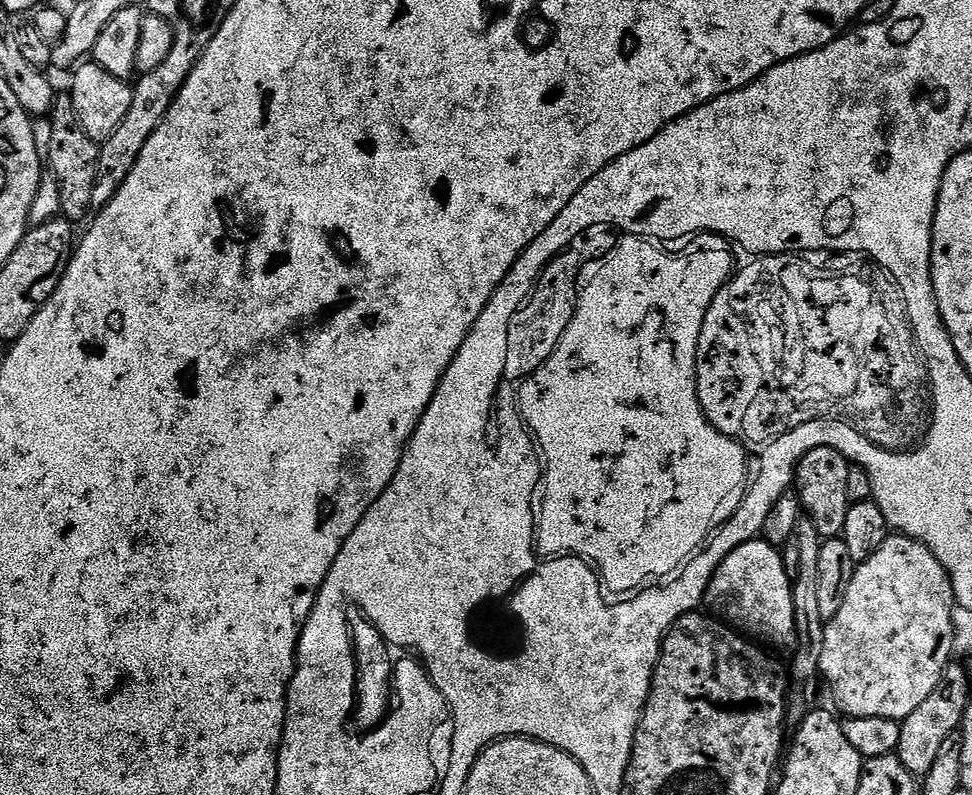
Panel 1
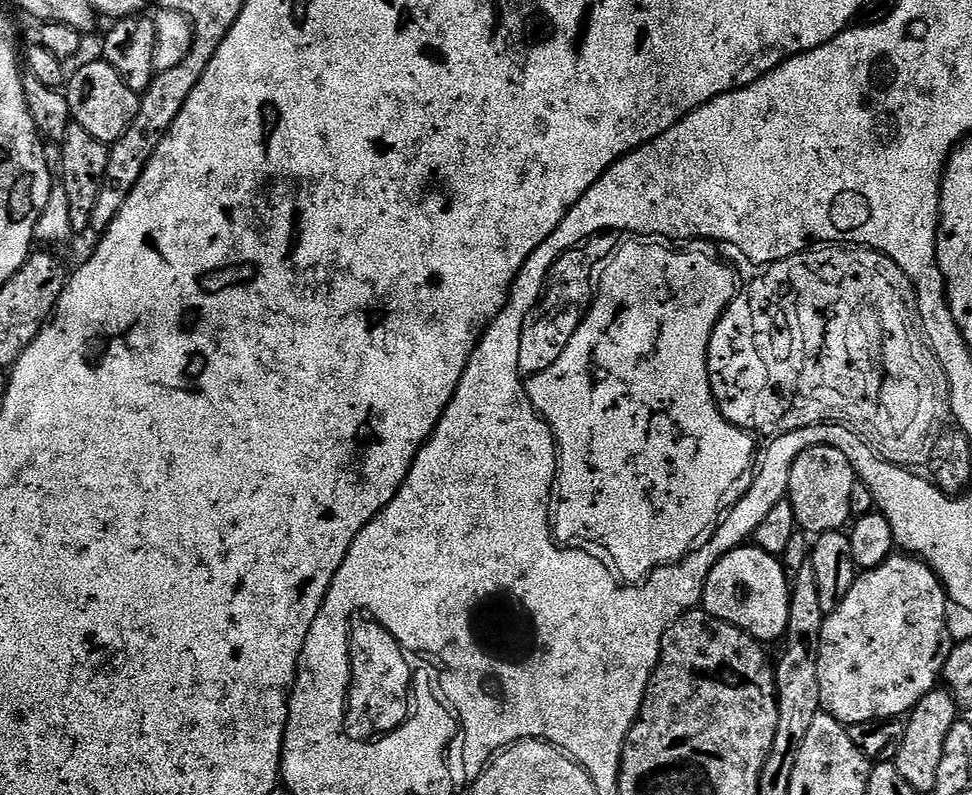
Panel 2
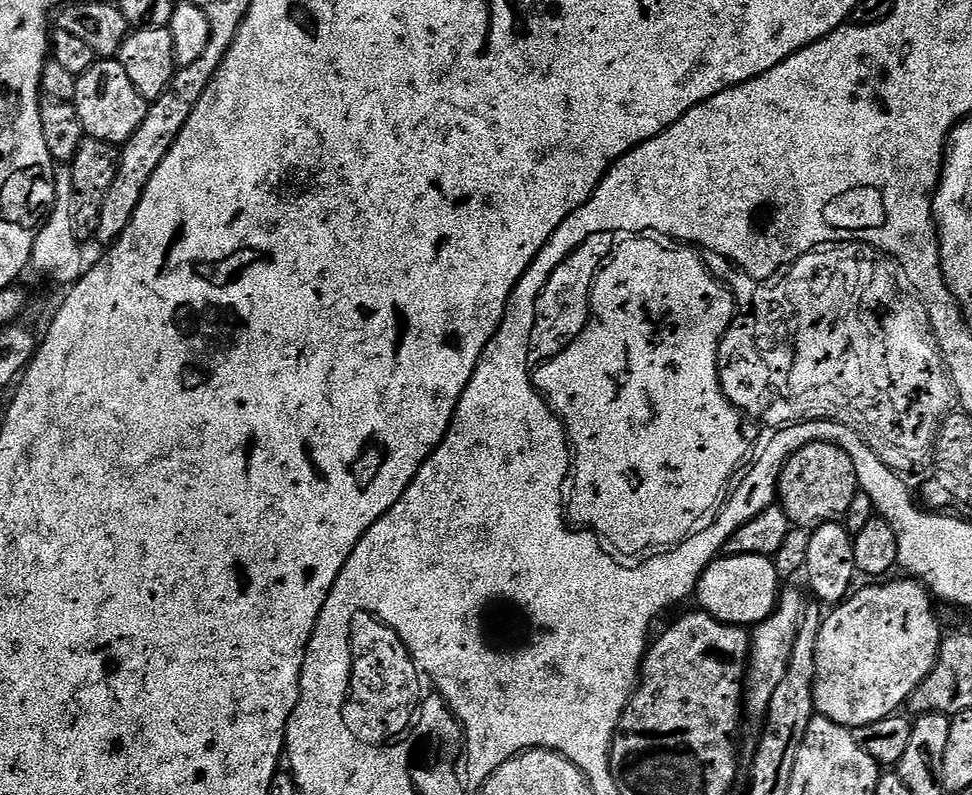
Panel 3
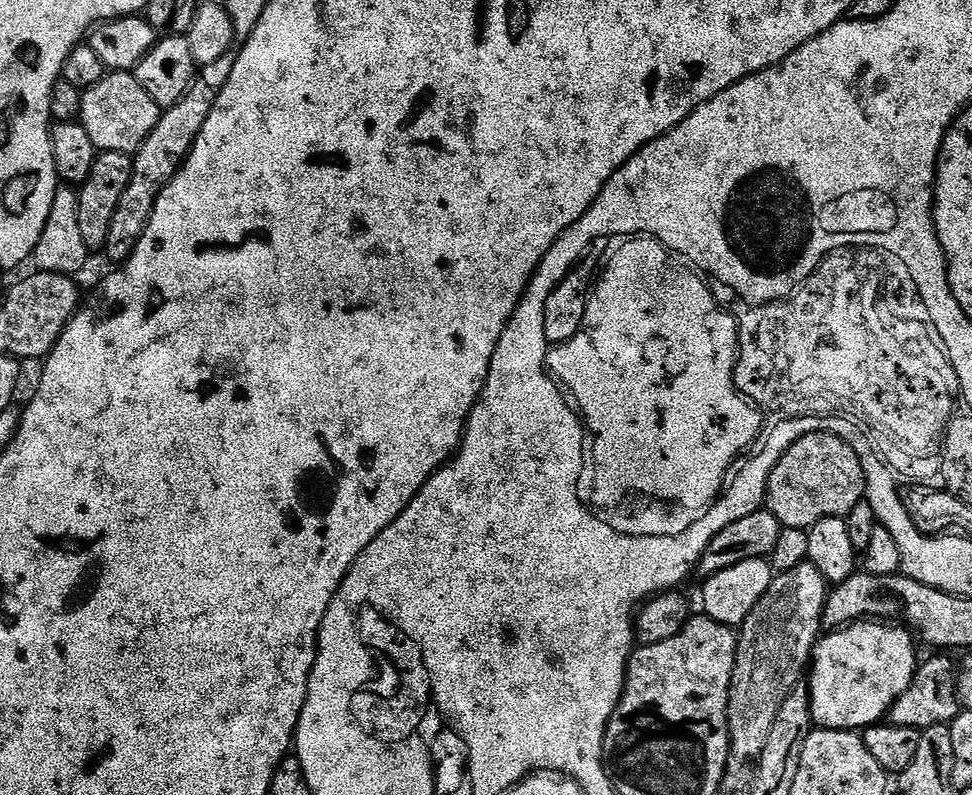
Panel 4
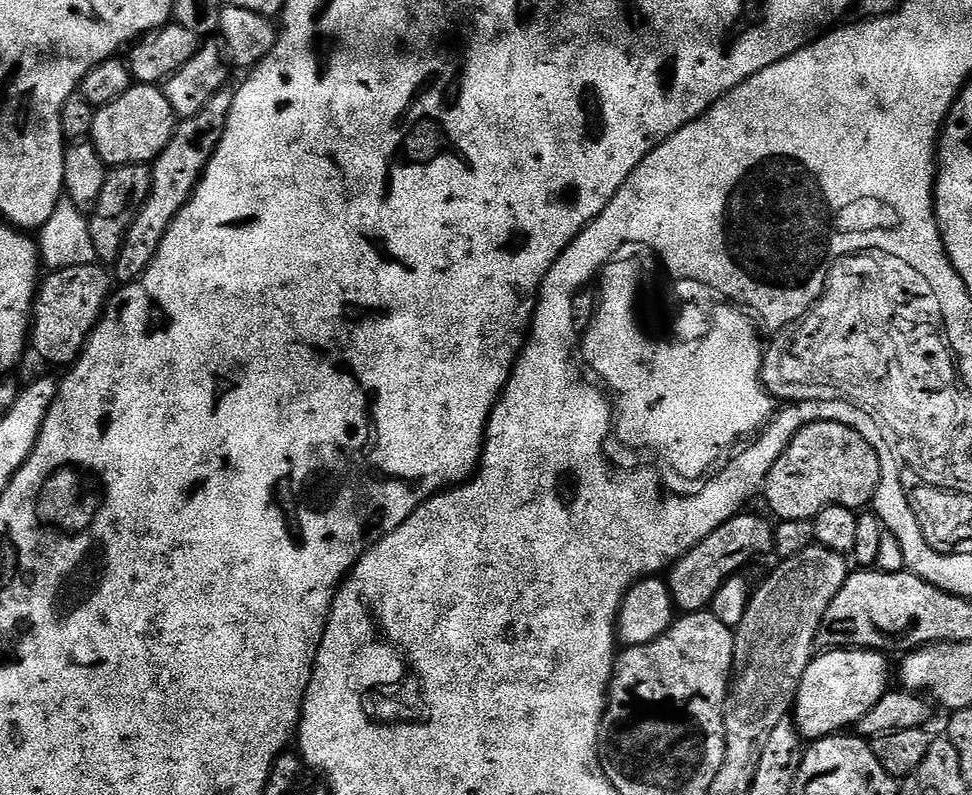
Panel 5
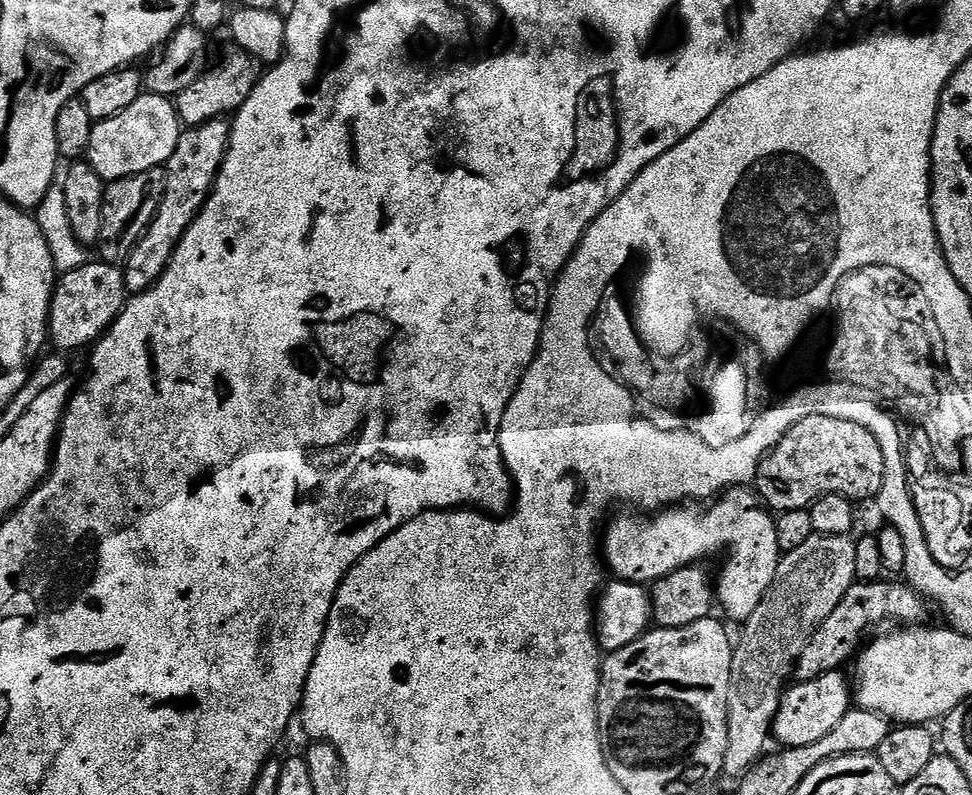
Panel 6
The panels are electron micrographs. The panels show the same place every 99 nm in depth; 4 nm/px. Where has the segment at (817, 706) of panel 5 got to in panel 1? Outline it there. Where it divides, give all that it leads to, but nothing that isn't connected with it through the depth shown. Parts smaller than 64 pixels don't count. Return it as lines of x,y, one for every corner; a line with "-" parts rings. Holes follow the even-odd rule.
899,534
889,535
888,540
882,542
878,551
870,554
870,558
857,563
854,579
850,582
850,590
846,590
846,602
842,602
842,610
838,610
834,619
827,621
824,625
822,662
820,663
820,676
828,683
828,688
832,691
832,700
845,712
843,715
853,720
890,718
902,722
907,716
914,714
914,710
918,710
918,706
922,706
922,702
926,702
926,698
934,694
942,674
953,659
952,643
956,640
956,628
952,625
952,608
956,607
956,595
952,589
952,579
948,576
948,571
942,566
942,562
938,562
938,558
934,558
934,554
930,554
930,550
926,550
926,546
922,546
917,540

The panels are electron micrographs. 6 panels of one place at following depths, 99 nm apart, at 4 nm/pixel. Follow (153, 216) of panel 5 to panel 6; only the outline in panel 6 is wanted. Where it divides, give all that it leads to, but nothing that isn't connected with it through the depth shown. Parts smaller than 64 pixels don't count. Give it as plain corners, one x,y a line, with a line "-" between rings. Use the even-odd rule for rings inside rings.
224,118
207,120
205,124
193,128
185,127
181,131
178,146
174,146
174,154
170,154
166,165
162,202
150,226
122,265
129,293
144,292
147,288
154,287
166,270
174,250
184,236
184,231
194,222
194,218
212,195
216,176
228,153
228,136
231,132
232,125

